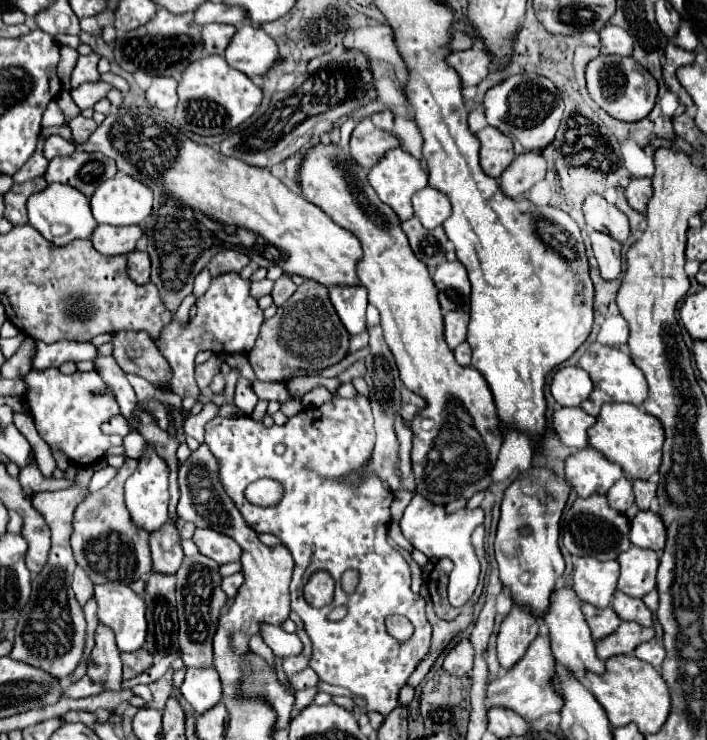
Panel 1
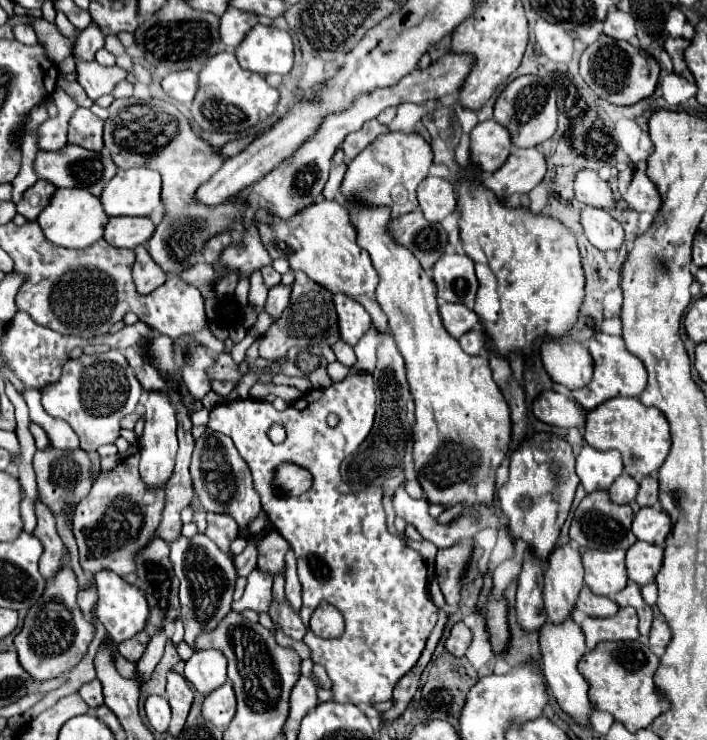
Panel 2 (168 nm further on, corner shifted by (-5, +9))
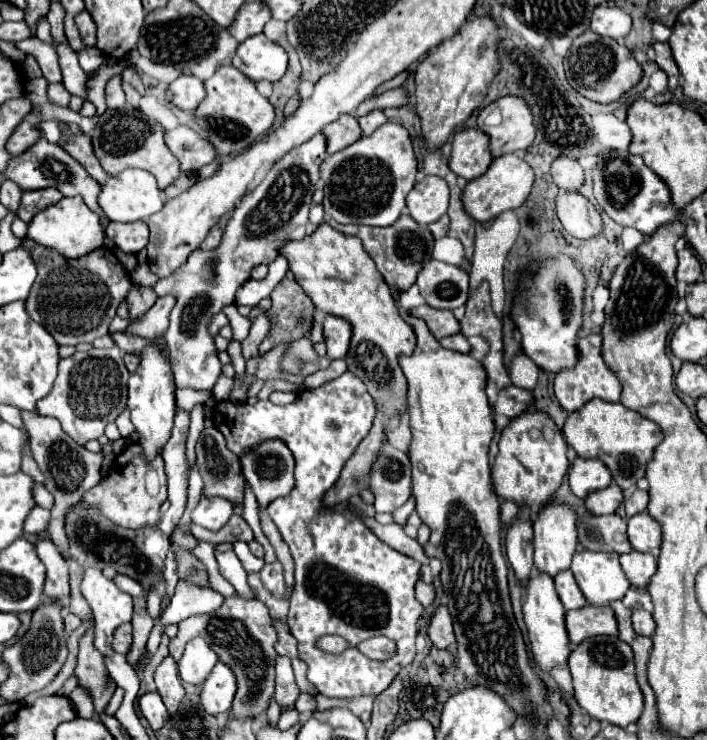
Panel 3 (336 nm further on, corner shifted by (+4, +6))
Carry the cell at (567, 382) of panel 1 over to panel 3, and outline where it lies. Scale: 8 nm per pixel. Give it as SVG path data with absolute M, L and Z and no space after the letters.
M568 256L546 262L534 276L522 280L512 318L522 332L524 354L548 374L574 368L578 360L576 332L582 322L582 292L584 276Z

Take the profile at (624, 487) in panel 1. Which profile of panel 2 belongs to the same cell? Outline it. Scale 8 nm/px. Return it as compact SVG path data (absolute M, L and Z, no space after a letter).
M621 475L621 477L609 487L609 497L611 497L611 501L617 503L617 505L627 505L629 501L635 499L637 491L639 491L639 483L637 483L633 477L629 477L629 475Z

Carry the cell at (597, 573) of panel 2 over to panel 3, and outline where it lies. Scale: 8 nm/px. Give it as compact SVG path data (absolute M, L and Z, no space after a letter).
M578 552L570 570L588 604L594 606L604 606L610 600L624 598L630 586L620 568L618 554L612 552Z

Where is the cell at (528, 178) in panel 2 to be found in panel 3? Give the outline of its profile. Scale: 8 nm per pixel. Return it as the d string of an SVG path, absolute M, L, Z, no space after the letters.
M504 154L500 158L494 158L494 162L490 164L488 172L484 172L482 176L474 178L462 192L462 202L466 212L478 220L478 222L488 222L492 218L496 218L498 214L506 212L506 210L514 210L518 208L530 194L530 188L534 184L534 172L530 168L530 164L522 158L518 158L516 154Z

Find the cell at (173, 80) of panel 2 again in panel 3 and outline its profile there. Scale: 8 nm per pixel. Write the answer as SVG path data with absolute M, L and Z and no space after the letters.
M180 76L168 86L166 96L174 106L186 112L194 112L196 104L200 104L200 100L204 98L202 80L198 80L196 76Z

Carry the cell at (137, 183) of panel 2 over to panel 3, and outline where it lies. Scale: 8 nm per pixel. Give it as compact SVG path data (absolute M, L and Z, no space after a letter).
M128 168L120 172L118 176L108 178L108 182L102 186L98 194L98 204L102 212L108 216L108 220L114 222L136 222L136 220L148 220L150 214L158 212L162 208L160 200L160 188L156 184L156 178L146 170Z

